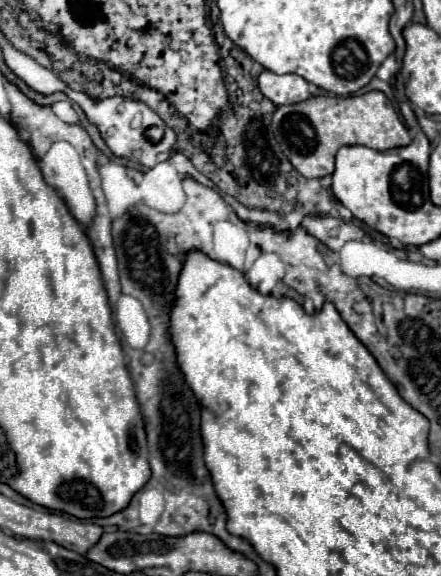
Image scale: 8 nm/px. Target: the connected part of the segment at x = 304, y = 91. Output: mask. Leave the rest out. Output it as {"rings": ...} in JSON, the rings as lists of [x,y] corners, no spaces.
{"rings":[[[263,71],[257,79],[261,93],[275,105],[291,105],[311,97],[309,83],[299,75],[277,75],[273,71]]]}

